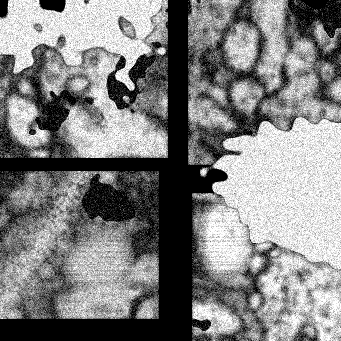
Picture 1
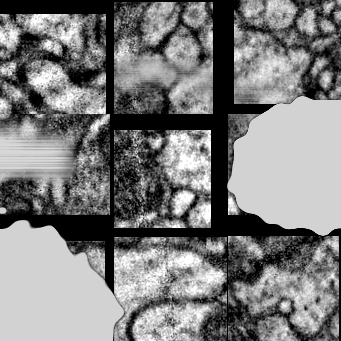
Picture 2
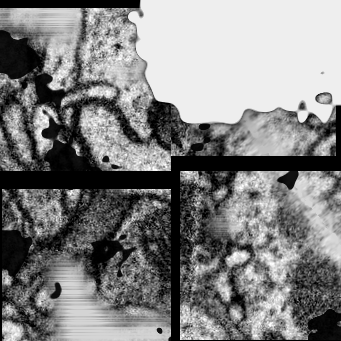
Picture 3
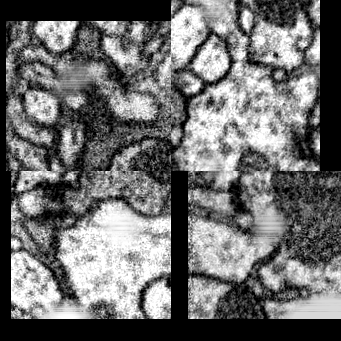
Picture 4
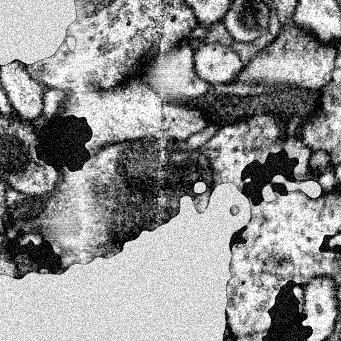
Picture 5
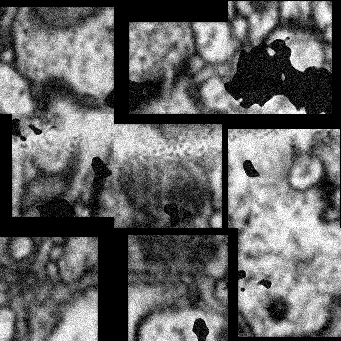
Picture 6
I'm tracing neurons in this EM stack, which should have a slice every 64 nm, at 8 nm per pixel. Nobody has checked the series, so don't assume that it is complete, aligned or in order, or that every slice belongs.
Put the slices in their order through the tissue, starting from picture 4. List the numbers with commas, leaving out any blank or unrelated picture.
4, 2, 3, 1, 6, 5

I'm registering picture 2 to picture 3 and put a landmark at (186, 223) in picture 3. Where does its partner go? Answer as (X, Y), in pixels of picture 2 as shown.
(130, 176)

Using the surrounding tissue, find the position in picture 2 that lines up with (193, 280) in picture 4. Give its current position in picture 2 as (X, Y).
(174, 307)

